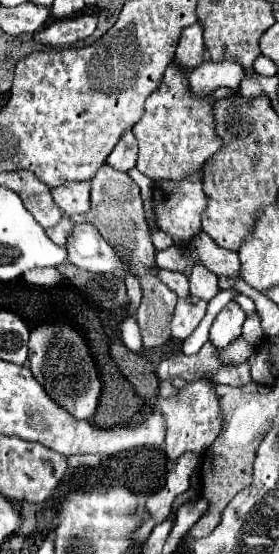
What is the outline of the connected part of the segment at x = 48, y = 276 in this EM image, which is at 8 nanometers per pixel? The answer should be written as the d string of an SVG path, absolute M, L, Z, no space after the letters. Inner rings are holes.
M42 267L42 269L30 269L24 275L28 285L34 287L44 287L44 289L54 289L56 285L64 283L62 273L56 267Z

